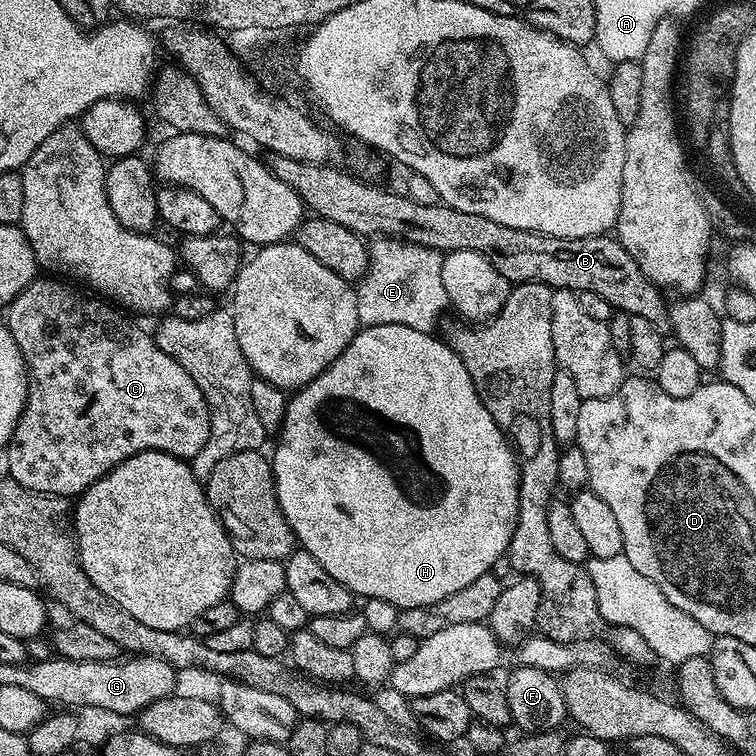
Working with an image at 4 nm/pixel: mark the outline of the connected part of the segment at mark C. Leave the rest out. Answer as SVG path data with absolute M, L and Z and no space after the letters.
M43 278L33 280L32 284L26 286L26 290L22 290L22 294L18 294L18 298L14 298L6 309L8 329L22 354L24 366L28 369L28 397L22 414L18 418L18 426L14 430L12 441L6 449L7 475L10 479L35 492L76 498L94 482L98 482L98 478L105 476L110 469L117 468L126 458L139 452L165 452L171 456L177 456L179 460L191 461L192 457L198 454L198 450L202 450L202 446L206 446L206 442L210 438L210 422L212 421L208 413L206 398L202 394L202 390L198 390L198 382L194 382L194 378L190 378L190 374L186 374L186 370L182 370L182 366L178 366L178 362L174 362L174 358L170 358L170 354L163 352L149 333L147 336L138 325L131 324L127 320L129 317L123 311L117 310L111 303L105 302L103 299L93 298L83 291L80 293L75 292L72 288L67 288L67 286L72 286L65 283L63 279L48 279L52 280L43 280Z

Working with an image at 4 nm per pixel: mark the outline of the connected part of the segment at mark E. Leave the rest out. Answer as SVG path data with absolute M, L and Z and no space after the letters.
M391 236L373 239L368 244L368 269L364 271L364 277L355 285L356 305L361 325L393 324L432 332L436 324L436 308L446 308L449 305L448 295L445 294L445 287L440 277L441 259L441 253L436 249L412 244L408 240L394 240Z

